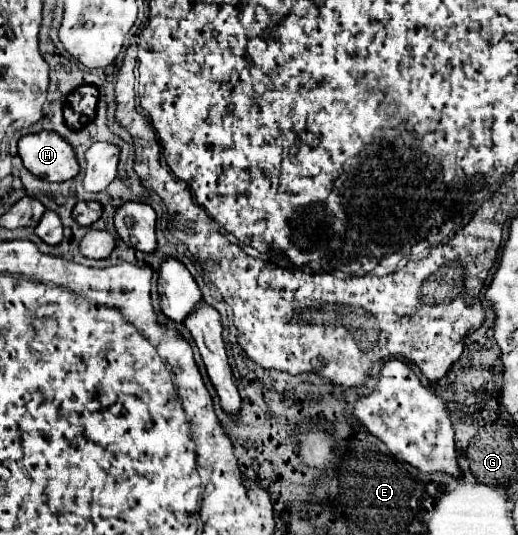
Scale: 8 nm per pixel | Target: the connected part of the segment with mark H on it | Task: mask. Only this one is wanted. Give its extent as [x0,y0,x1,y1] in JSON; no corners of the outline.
[19,131,79,183]

